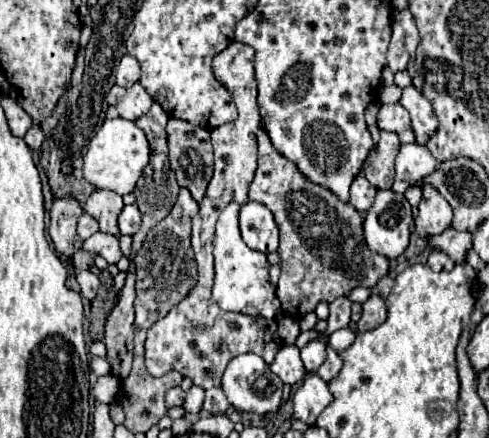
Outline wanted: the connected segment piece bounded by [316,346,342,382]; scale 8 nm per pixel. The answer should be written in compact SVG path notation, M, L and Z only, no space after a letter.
M328 346L328 358L326 358L326 362L318 368L318 372L316 372L316 374L318 374L324 382L330 382L332 378L336 378L336 376L338 376L340 368L342 368L342 360L340 360L338 352L336 352L334 348L330 348L330 346Z

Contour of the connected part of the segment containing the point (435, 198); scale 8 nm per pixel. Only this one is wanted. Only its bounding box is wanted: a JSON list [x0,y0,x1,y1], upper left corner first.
[416,184,452,236]

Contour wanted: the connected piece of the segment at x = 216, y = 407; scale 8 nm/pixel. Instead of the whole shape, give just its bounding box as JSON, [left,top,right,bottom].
[204,388,228,416]

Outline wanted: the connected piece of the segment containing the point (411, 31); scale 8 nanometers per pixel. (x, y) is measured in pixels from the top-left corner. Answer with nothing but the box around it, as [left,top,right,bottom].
[388,10,418,72]

